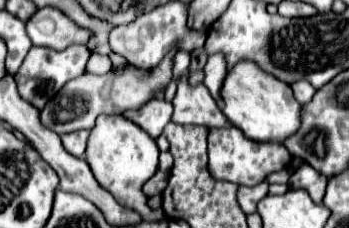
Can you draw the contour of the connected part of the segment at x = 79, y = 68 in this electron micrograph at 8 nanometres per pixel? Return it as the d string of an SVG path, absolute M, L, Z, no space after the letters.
M70 45L62 51L56 49L48 49L48 47L32 47L20 67L20 71L16 73L16 83L18 83L18 93L22 95L22 99L26 99L30 105L34 105L36 109L42 109L50 97L54 97L66 81L76 79L80 75L86 73L86 63L90 59L90 51L84 45Z

